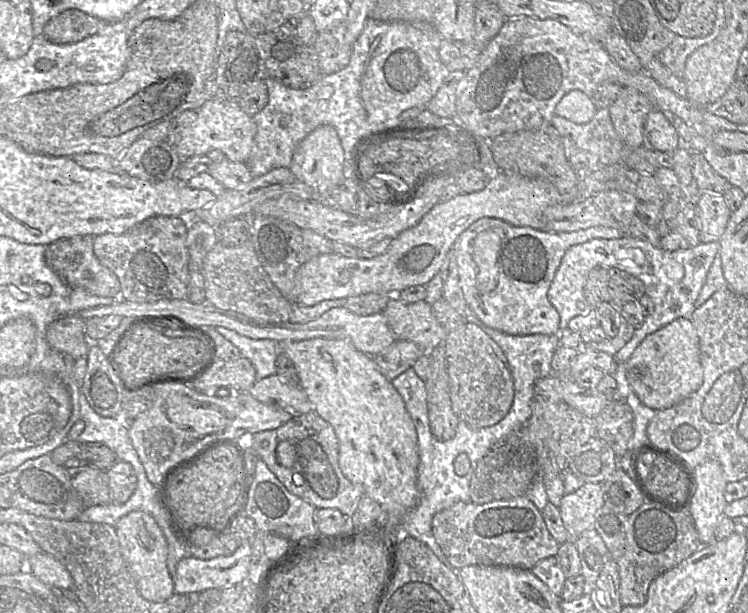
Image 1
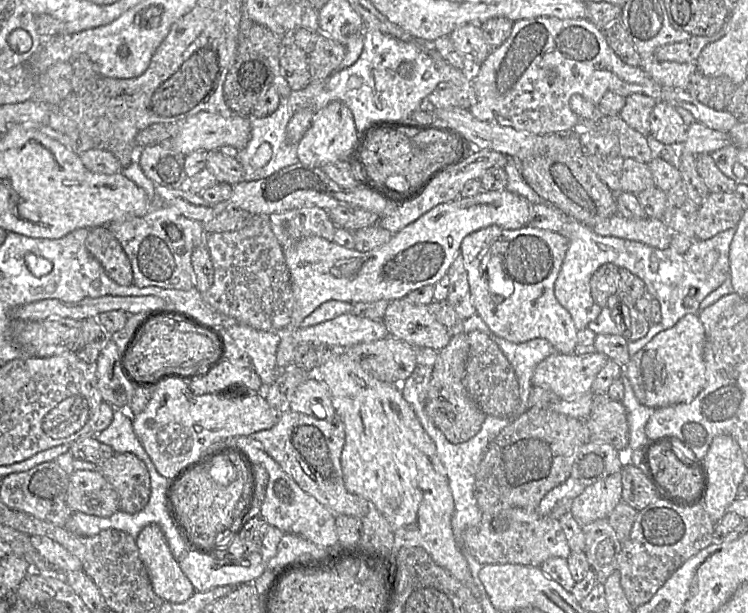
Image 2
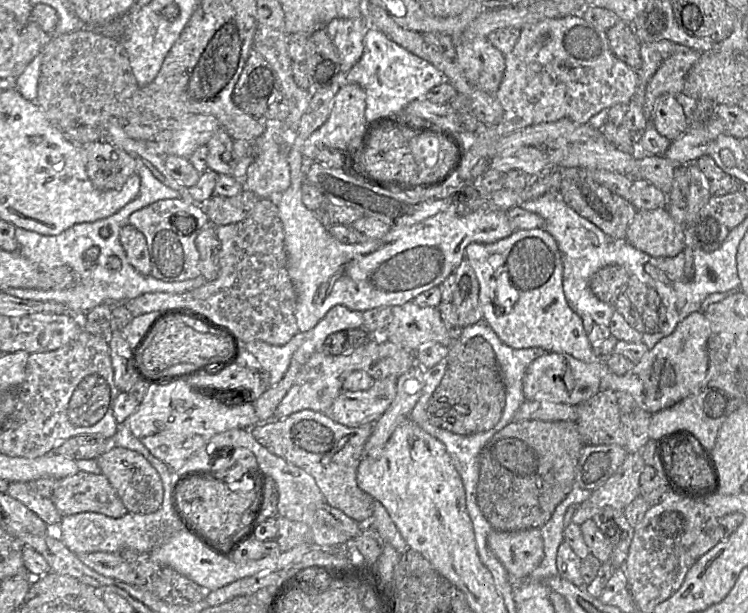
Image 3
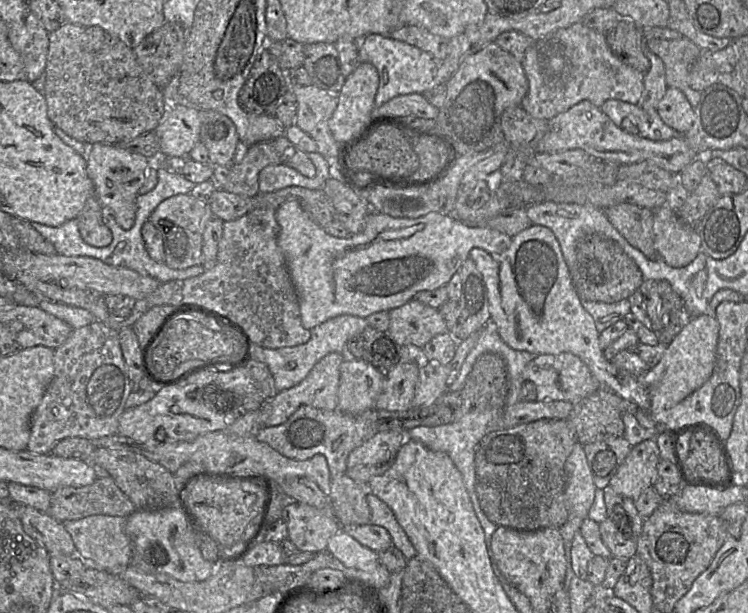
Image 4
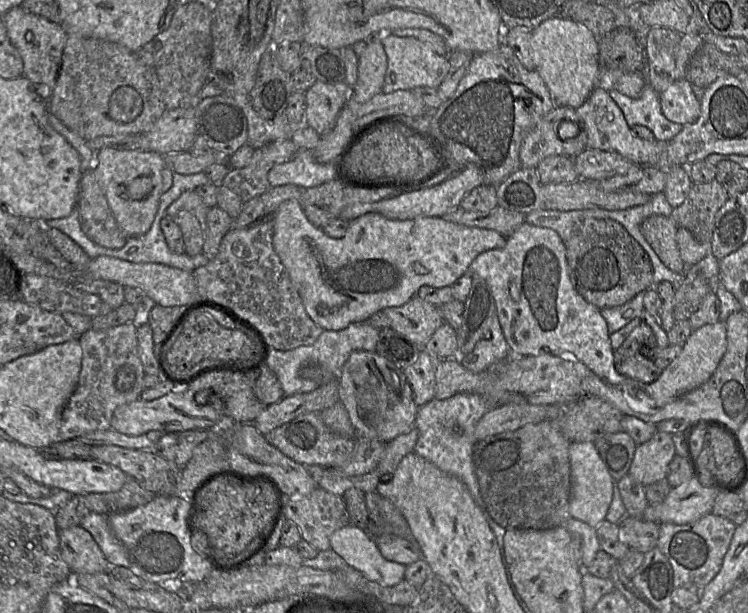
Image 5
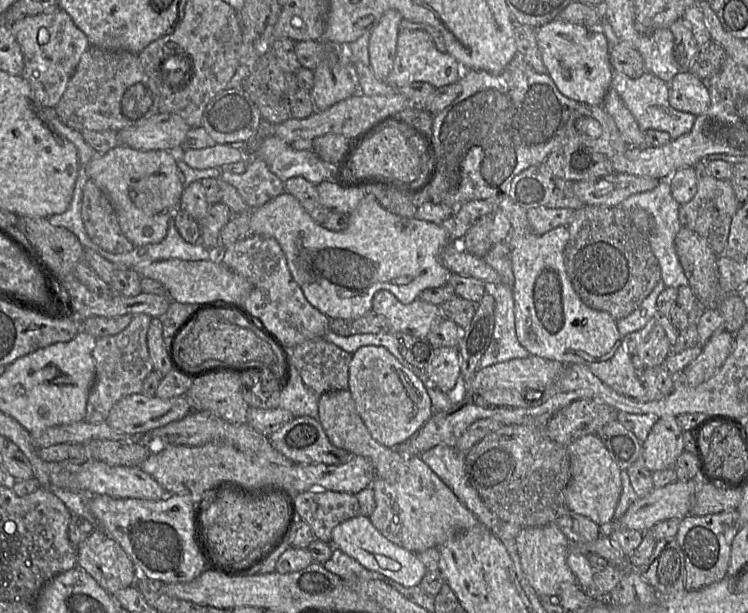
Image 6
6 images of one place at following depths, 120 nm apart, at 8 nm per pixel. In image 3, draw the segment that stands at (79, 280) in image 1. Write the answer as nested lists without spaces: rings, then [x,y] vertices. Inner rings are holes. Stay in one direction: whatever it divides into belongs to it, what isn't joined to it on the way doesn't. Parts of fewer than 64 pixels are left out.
[[[127,224],[120,230],[120,242],[129,263],[141,274],[148,275],[151,261],[144,234]]]

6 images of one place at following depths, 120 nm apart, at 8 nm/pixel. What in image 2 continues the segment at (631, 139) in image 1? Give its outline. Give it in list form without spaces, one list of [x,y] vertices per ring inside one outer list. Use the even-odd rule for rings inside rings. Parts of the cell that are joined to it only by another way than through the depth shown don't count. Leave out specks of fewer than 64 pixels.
[[[633,93],[625,98],[625,106],[619,116],[627,125],[645,137],[650,134],[649,117],[657,100],[640,93]]]

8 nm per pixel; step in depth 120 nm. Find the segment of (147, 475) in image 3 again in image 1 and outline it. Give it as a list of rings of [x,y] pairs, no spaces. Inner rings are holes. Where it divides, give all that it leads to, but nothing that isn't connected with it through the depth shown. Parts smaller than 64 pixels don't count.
[[[118,460],[106,471],[107,482],[111,492],[111,502],[123,504],[129,500],[137,488],[137,476],[133,467]]]

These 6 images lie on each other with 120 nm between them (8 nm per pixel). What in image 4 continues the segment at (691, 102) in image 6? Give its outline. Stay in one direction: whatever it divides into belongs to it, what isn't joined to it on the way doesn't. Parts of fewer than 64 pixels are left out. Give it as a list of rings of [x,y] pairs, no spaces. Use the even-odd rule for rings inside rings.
[[[668,87],[657,106],[662,121],[679,135],[685,134],[692,126],[695,118],[694,107],[691,106],[682,90]]]

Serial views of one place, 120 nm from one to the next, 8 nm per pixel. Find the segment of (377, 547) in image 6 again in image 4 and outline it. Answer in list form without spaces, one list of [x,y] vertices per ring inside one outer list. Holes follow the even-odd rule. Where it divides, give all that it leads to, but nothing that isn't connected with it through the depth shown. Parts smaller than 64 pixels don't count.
[[[343,530],[330,537],[325,551],[348,568],[373,571],[379,565],[377,552],[361,545]]]

